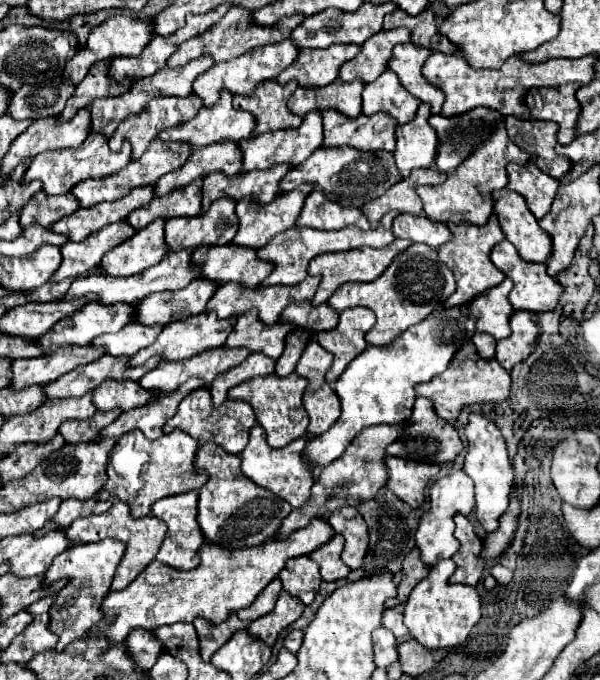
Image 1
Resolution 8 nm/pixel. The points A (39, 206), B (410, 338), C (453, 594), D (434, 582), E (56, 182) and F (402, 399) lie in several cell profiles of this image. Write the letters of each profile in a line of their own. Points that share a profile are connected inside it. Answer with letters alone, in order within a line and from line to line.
A
B F
C D
E

